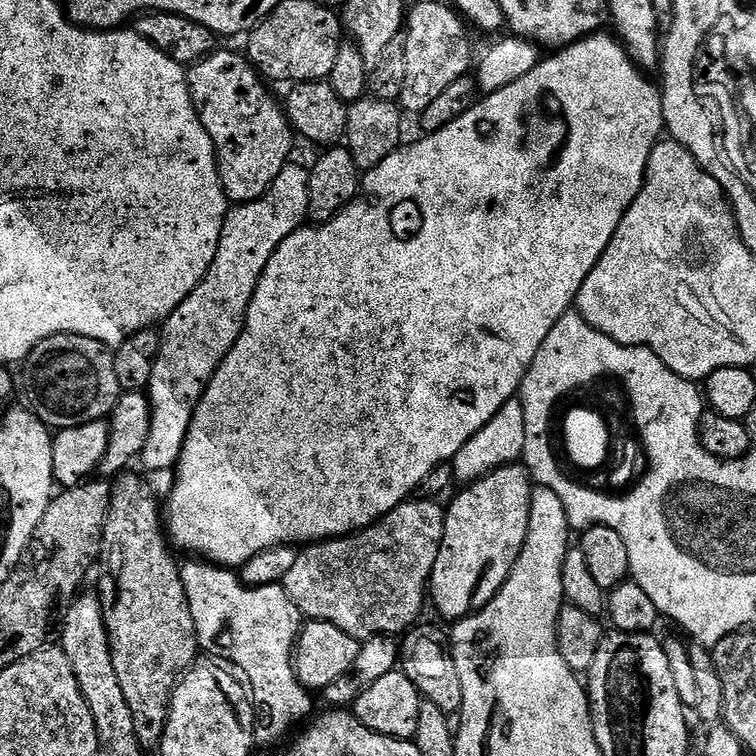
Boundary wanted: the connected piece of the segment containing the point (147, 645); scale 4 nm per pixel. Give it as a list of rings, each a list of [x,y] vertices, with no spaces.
[[[121,472],[115,477],[112,489],[112,510],[108,515],[108,524],[104,527],[104,548],[109,566],[116,571],[112,576],[112,588],[116,591],[116,597],[112,605],[107,605],[104,621],[112,640],[112,657],[114,668],[118,670],[118,682],[122,682],[122,694],[126,694],[126,706],[130,706],[130,714],[134,718],[136,737],[145,749],[155,749],[164,739],[168,710],[172,707],[172,694],[184,673],[196,663],[201,647],[196,637],[194,614],[186,598],[180,564],[172,557],[173,549],[166,535],[161,501],[150,482],[137,472]]]

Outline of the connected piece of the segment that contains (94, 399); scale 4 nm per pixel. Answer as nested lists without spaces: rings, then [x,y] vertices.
[[[54,334],[34,346],[26,367],[32,379],[31,403],[36,415],[49,429],[59,430],[103,420],[111,417],[116,409],[122,389],[114,370],[114,352],[109,345],[82,334]]]

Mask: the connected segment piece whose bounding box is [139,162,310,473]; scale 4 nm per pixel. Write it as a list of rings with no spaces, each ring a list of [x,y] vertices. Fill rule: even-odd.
[[[290,162],[268,187],[266,195],[229,211],[224,217],[218,254],[210,270],[163,325],[160,353],[146,389],[152,402],[152,430],[139,459],[139,463],[144,464],[145,473],[173,470],[179,465],[196,403],[240,337],[248,307],[270,258],[278,246],[282,246],[282,242],[309,219],[308,173],[307,167]]]

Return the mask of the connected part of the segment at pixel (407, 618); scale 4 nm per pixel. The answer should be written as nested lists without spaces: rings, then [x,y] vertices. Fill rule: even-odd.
[[[432,498],[409,499],[403,504],[399,504],[394,510],[387,512],[381,520],[376,521],[370,528],[364,529],[350,536],[341,536],[315,544],[309,544],[297,555],[294,567],[290,569],[290,574],[286,574],[286,578],[282,581],[284,588],[290,594],[290,598],[294,602],[294,606],[298,606],[301,617],[308,620],[325,620],[334,626],[338,626],[342,630],[346,630],[346,634],[350,634],[354,639],[361,642],[370,640],[374,636],[394,636],[399,637],[401,634],[407,633],[408,629],[417,623],[416,615],[420,612],[424,600],[426,604],[426,584],[425,581],[432,575],[432,567],[440,553],[440,544],[444,540],[444,514],[445,505],[437,502]]]

